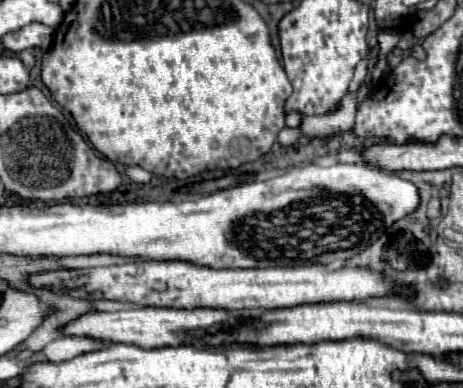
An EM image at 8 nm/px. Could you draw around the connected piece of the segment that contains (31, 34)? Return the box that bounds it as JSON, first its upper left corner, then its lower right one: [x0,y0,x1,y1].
[16,23,54,51]

